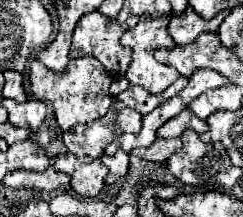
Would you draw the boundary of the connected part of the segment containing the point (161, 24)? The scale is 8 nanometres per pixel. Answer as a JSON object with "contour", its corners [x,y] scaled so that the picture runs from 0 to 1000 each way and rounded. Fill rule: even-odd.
{"contour":[[[580,74],[572,111],[556,129],[531,129],[506,166],[498,166],[498,203],[523,203],[539,230],[547,230],[547,258],[539,258],[539,295],[523,313],[523,341],[514,359],[539,378],[539,387],[564,387],[564,396],[588,396],[597,415],[613,415],[621,433],[663,433],[679,406],[695,406],[737,332],[720,313],[695,313],[679,295],[654,295],[638,267],[630,267],[630,240],[663,212],[720,212],[712,175],[687,157],[687,111],[695,111],[695,74],[654,74],[654,83],[630,83],[630,74]]]}

